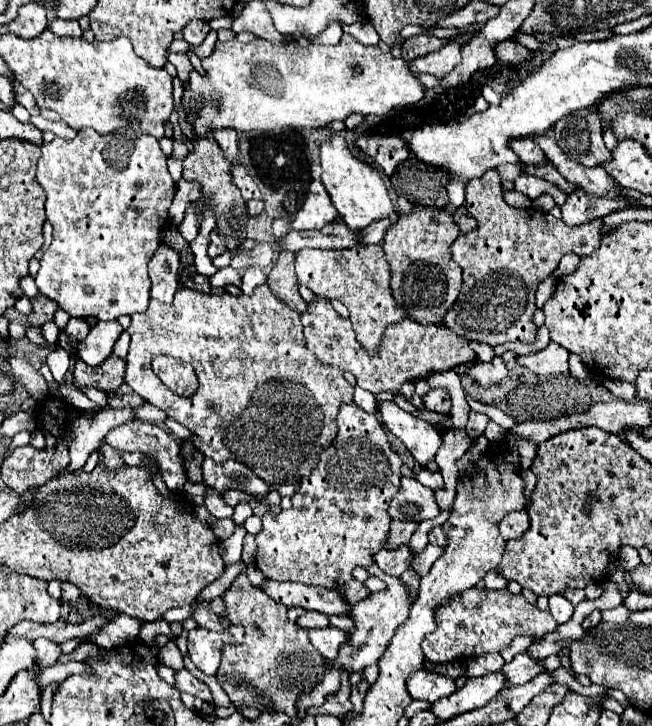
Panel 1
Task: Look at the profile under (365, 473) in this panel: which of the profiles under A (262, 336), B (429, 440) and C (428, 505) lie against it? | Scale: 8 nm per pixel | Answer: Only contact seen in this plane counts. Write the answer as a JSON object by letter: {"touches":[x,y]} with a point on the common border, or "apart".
{"A":{"touches":[332,440]},"B":{"touches":[382,424]},"C":{"touches":[390,500]}}

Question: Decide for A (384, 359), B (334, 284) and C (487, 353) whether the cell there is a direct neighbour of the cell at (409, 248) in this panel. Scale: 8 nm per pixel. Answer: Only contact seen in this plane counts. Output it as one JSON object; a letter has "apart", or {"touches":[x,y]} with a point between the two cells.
{"A":{"touches":[423,323]},"B":{"touches":[390,284]},"C":"apart"}

